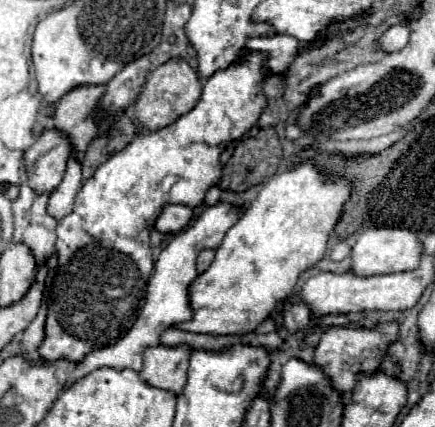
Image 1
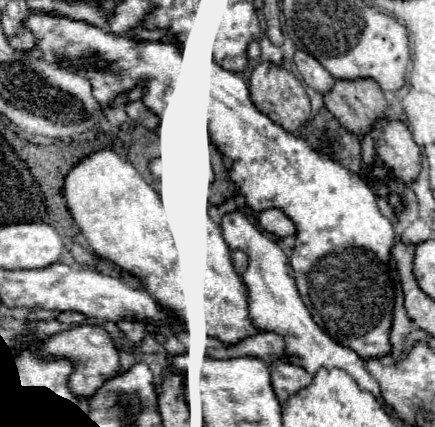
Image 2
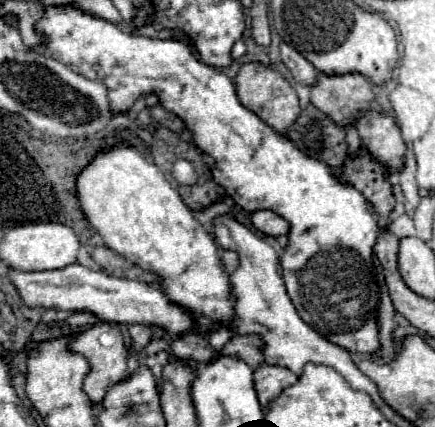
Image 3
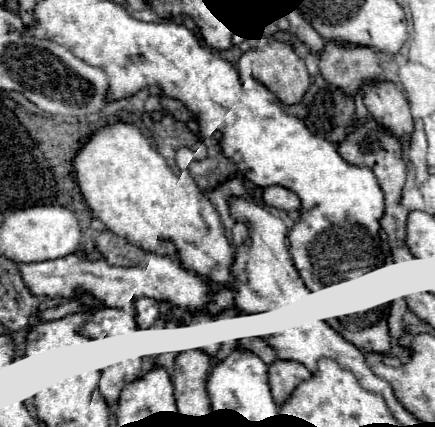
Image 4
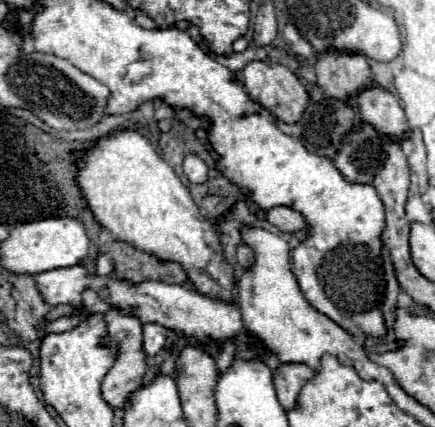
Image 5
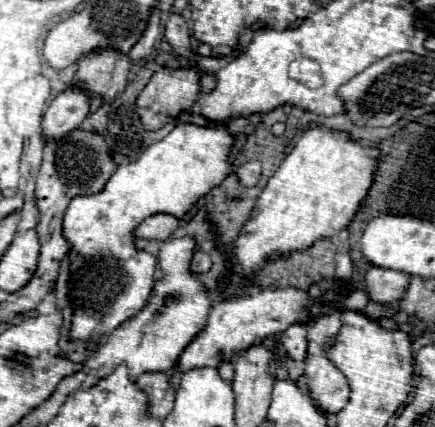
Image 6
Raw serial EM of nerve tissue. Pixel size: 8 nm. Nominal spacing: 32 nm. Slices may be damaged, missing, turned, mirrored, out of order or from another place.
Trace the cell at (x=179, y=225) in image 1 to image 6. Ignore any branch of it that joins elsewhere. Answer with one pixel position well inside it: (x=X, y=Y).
(x=157, y=228)

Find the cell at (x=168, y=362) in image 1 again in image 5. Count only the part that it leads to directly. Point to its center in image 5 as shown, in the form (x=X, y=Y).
(x=290, y=377)

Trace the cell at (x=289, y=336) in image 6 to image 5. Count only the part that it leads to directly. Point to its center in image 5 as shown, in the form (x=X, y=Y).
(x=155, y=336)

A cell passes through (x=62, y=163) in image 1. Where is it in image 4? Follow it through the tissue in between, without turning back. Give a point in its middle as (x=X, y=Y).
(x=387, y=104)

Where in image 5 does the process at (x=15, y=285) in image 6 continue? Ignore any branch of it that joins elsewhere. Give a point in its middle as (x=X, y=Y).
(x=431, y=255)

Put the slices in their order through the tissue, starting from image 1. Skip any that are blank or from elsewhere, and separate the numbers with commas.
1, 2, 3, 4, 5, 6

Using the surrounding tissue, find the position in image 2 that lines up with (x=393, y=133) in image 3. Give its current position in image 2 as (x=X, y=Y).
(x=404, y=134)

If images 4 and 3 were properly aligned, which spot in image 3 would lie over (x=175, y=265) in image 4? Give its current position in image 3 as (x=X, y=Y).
(x=167, y=295)

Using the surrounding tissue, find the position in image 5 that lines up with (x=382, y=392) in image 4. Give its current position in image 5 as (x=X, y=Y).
(x=383, y=380)

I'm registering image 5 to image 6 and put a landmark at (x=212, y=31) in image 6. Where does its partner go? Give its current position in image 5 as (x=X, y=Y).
(x=229, y=26)

